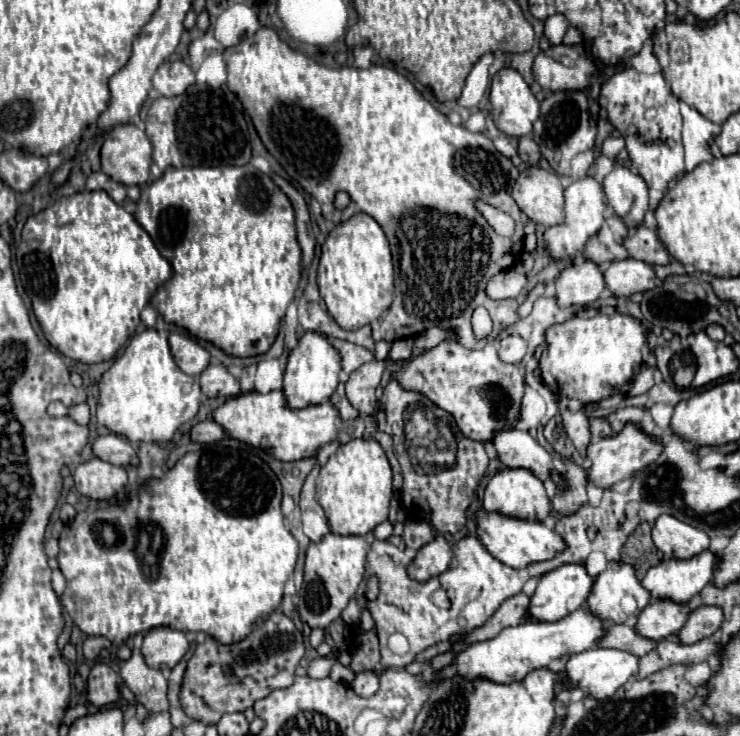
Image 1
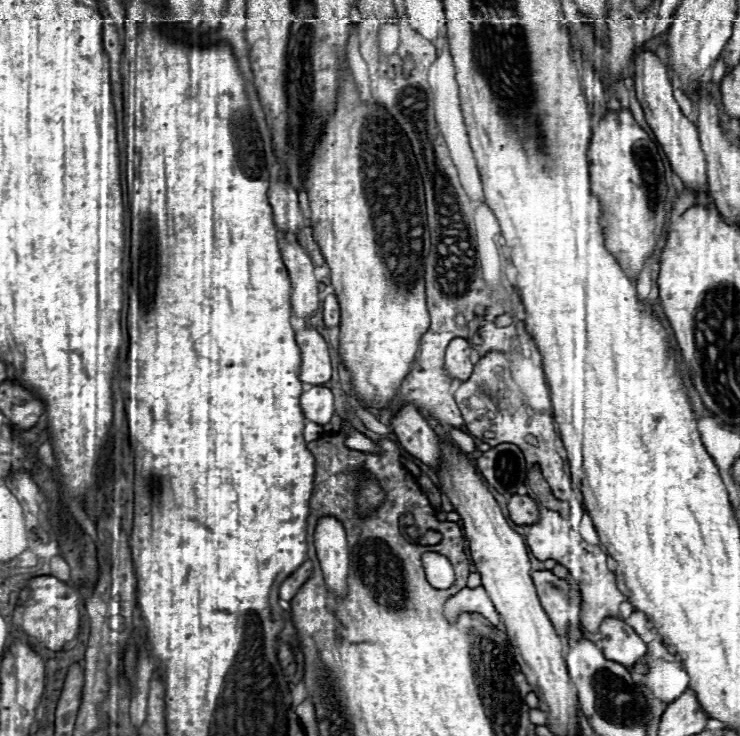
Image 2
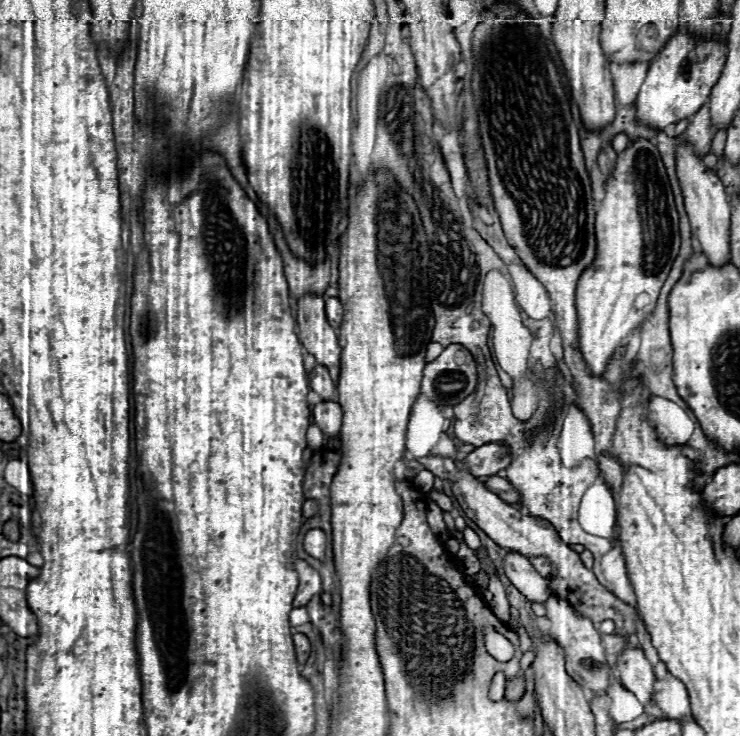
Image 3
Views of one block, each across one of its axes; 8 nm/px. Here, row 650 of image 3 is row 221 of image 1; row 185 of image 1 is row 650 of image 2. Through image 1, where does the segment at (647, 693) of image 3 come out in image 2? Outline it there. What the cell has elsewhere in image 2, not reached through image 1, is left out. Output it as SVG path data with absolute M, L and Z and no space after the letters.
M604 618L600 624L600 634L604 656L624 664L626 668L640 662L646 654L646 644L622 618Z

